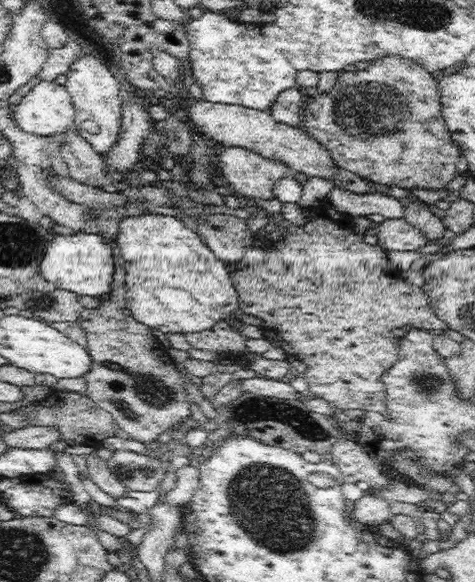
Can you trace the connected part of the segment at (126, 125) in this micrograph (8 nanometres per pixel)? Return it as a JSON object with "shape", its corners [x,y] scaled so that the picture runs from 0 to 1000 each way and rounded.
{"shape":[[[265,170],[255,177],[253,239],[215,277],[253,297],[267,297],[295,277],[293,253],[301,247],[320,210],[318,198],[295,175]]]}

